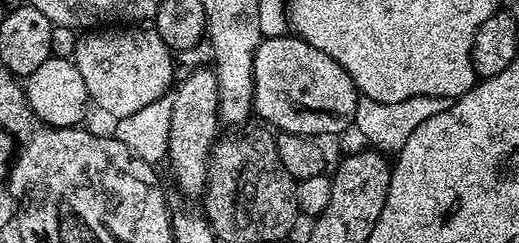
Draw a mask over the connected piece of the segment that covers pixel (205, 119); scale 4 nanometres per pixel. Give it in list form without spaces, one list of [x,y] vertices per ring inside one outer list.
[[[215,69],[196,70],[188,74],[184,79],[179,79],[175,87],[172,99],[172,115],[170,116],[170,140],[168,141],[167,161],[172,161],[172,174],[176,177],[176,186],[184,194],[199,199],[204,193],[204,185],[208,183],[208,158],[212,154],[212,148],[218,141],[216,129],[222,126],[220,121],[220,109],[218,108],[218,80]]]

